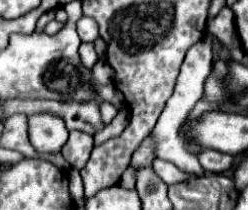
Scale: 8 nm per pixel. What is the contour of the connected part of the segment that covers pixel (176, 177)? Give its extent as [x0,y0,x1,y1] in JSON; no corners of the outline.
[152,158,196,185]

